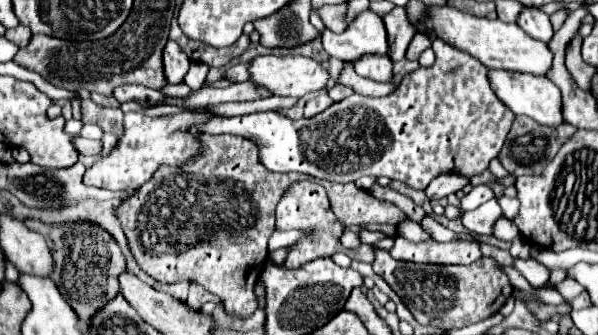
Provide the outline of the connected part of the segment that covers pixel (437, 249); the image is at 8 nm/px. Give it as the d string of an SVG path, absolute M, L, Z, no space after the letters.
M397 236L391 248L395 260L417 264L473 264L481 258L477 242L407 242Z

